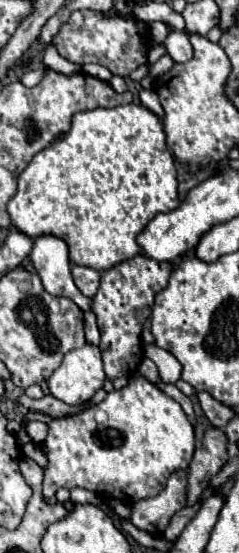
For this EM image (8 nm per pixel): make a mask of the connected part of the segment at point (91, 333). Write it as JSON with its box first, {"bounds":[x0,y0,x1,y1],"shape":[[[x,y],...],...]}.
{"bounds":[85,312,99,344],"shape":[[[85,312],[85,336],[89,344],[99,344],[99,328],[93,312]]]}

